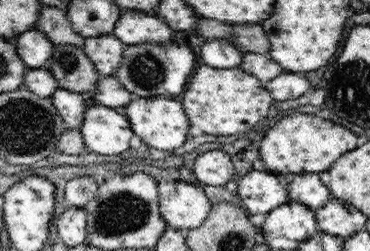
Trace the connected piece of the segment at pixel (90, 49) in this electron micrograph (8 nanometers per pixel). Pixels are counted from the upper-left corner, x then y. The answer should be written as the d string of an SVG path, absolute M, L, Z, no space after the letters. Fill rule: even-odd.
M110 34L85 38L82 50L93 61L94 68L104 77L115 75L125 48L126 45L121 40Z

